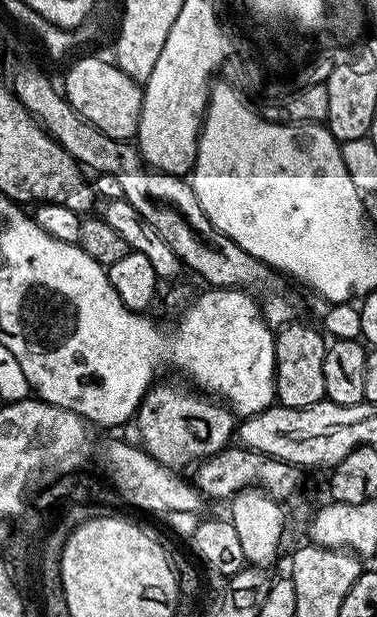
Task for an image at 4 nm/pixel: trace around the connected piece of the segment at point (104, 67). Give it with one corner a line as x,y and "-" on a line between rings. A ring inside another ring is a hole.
83,57
80,61
73,62
63,85
61,81
61,89
67,98
67,102
84,119
93,123
93,127
97,127
97,131
101,131
118,141
131,141
139,132
139,116
143,106
143,85
134,81
129,75
125,75
125,71
121,71
118,65
110,60
107,61
102,61
99,57

